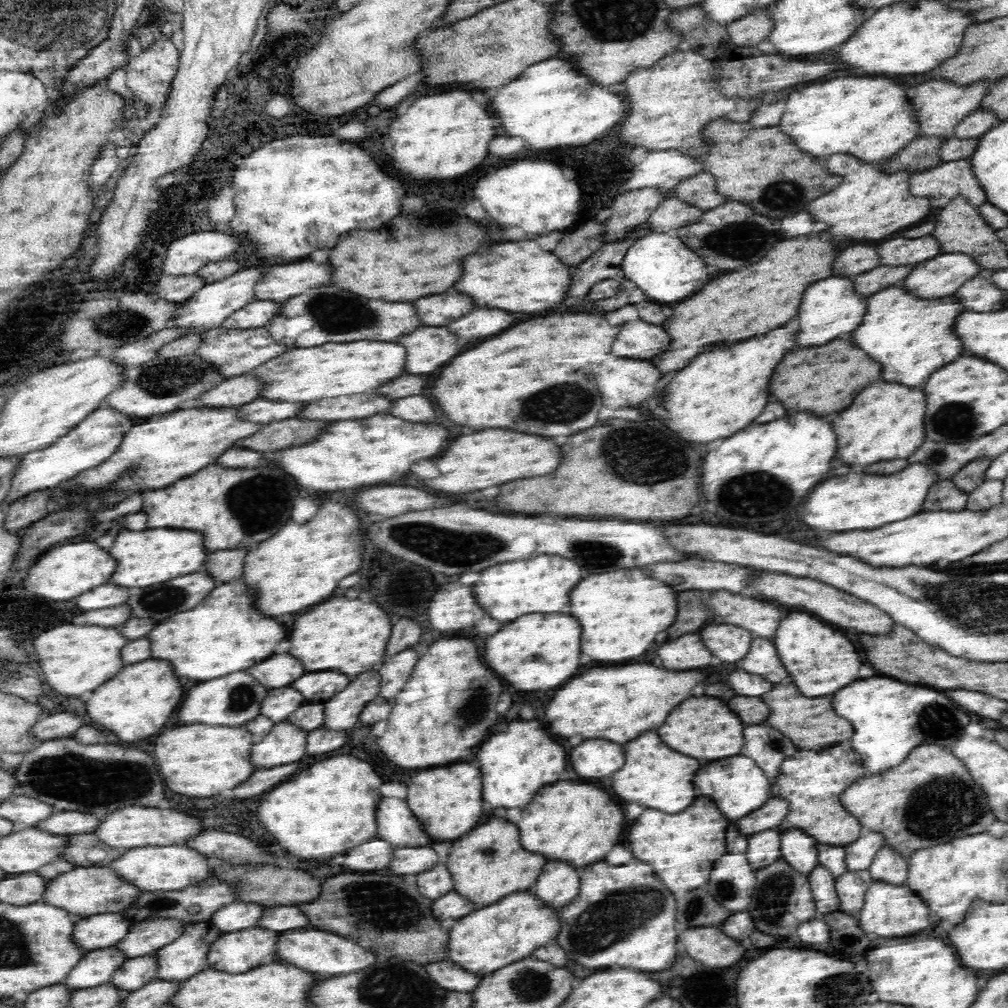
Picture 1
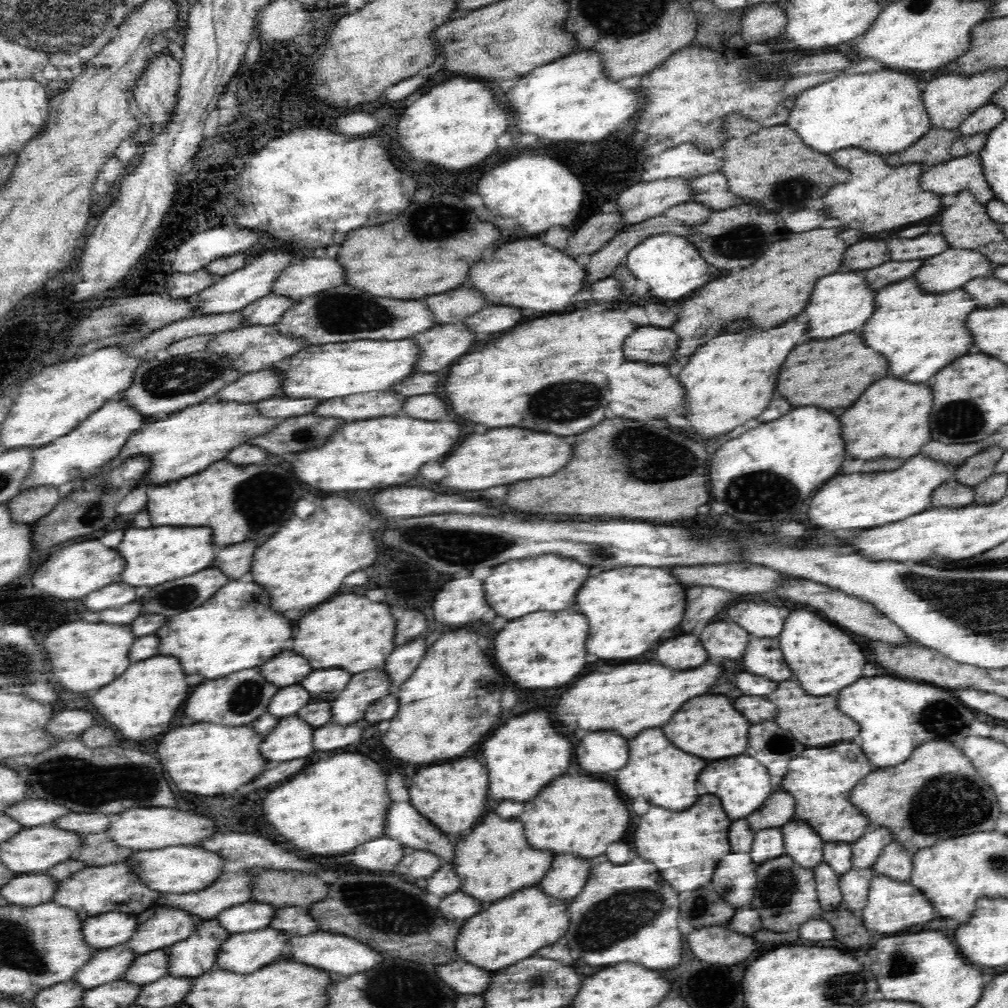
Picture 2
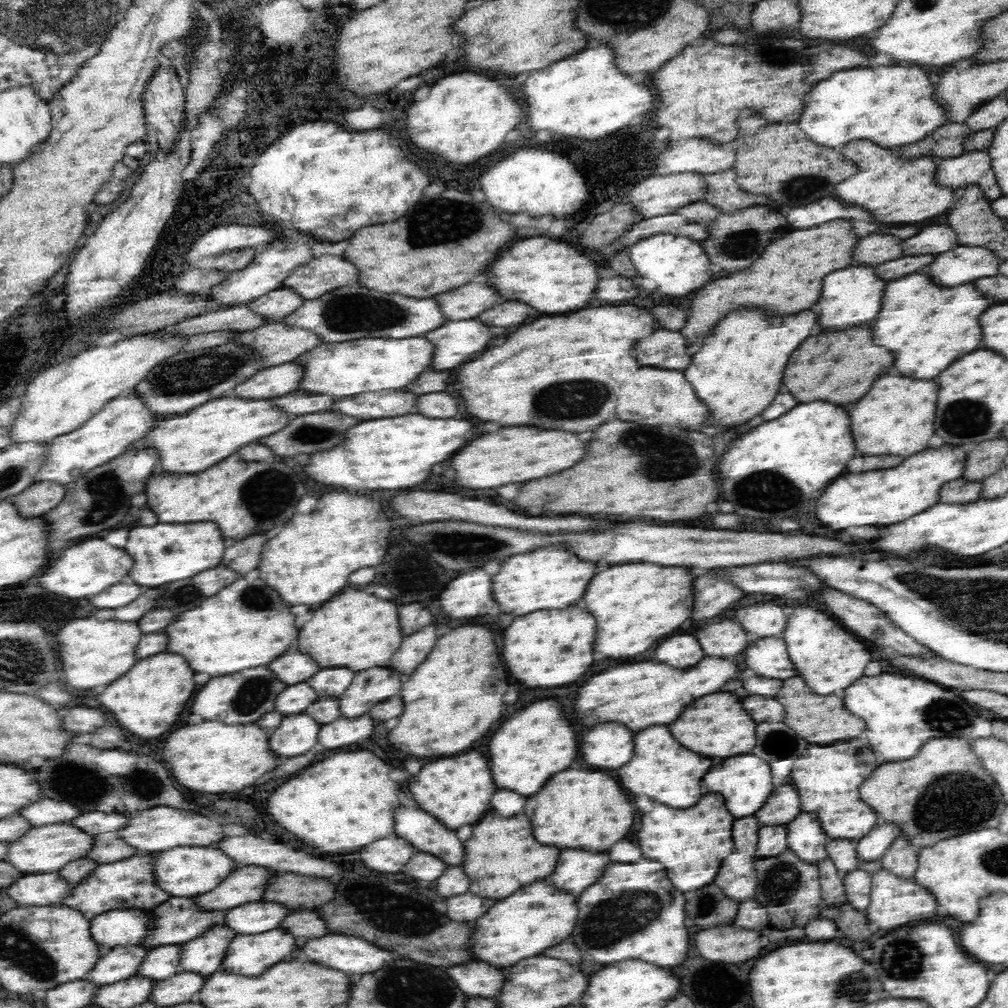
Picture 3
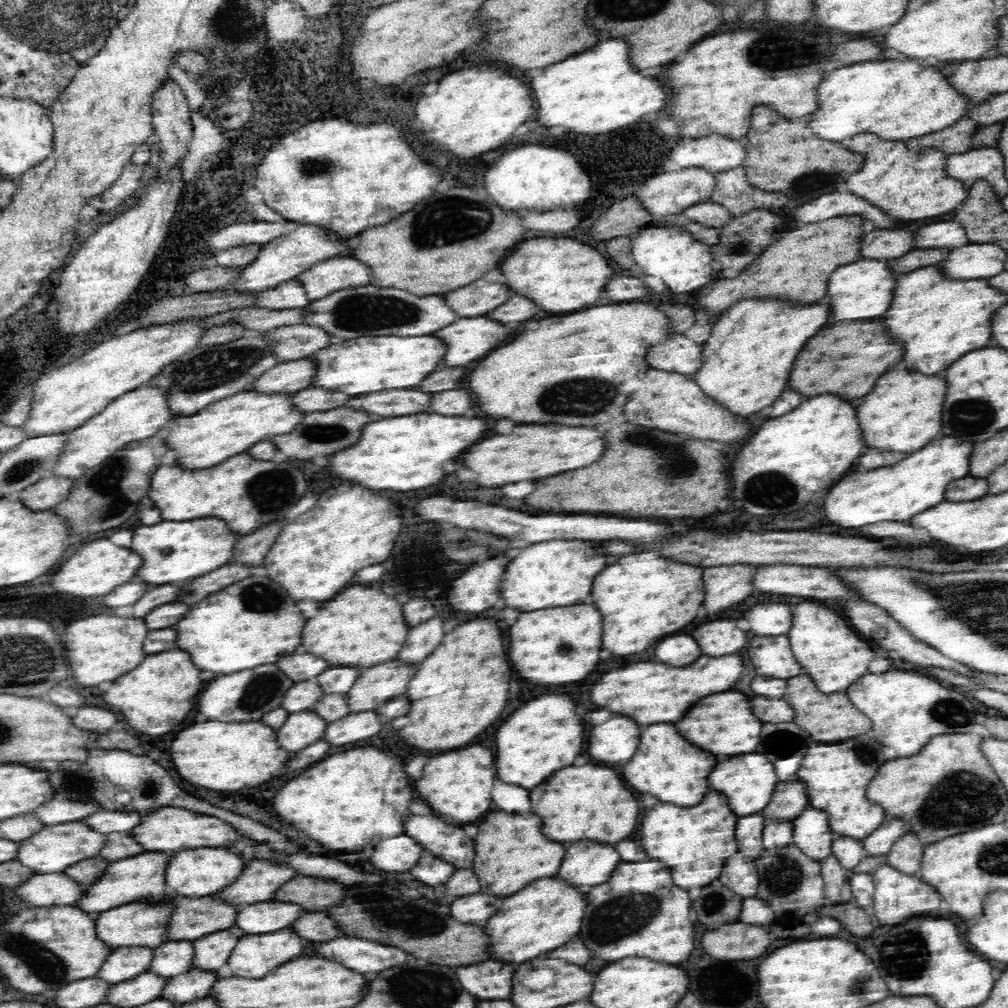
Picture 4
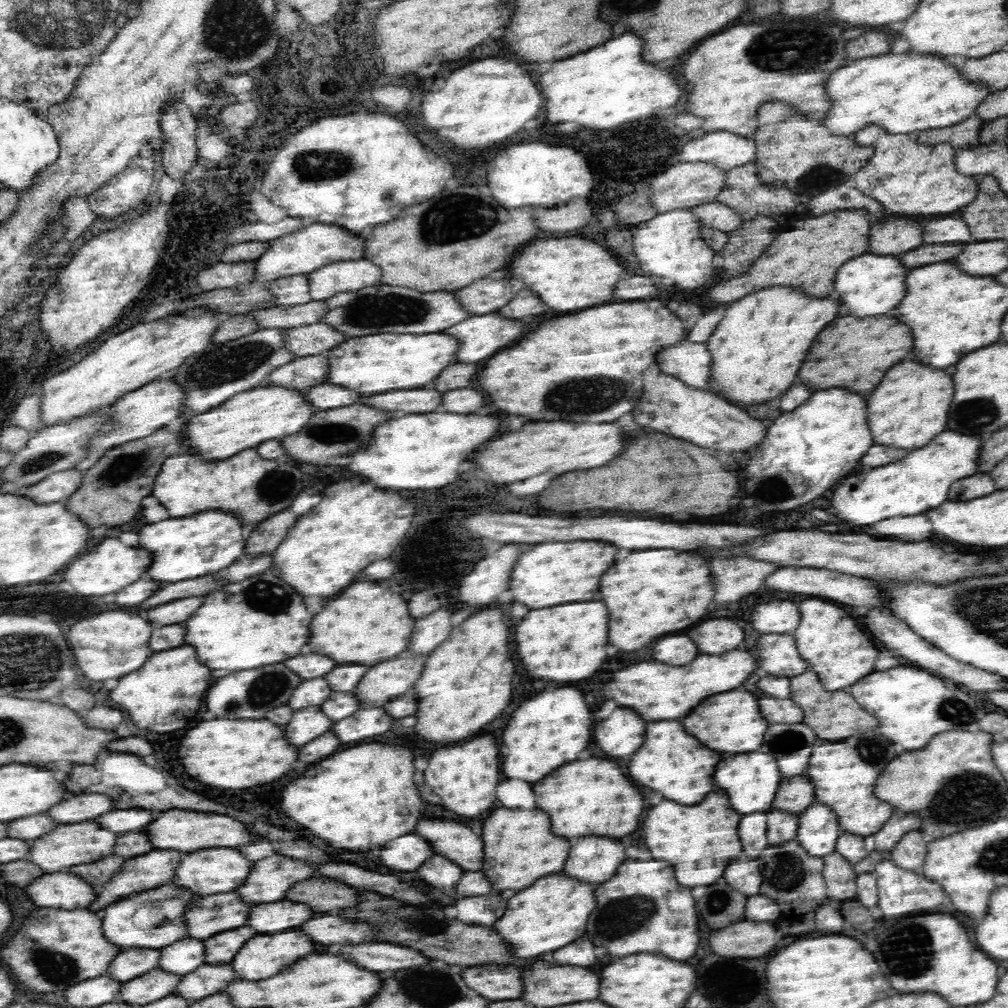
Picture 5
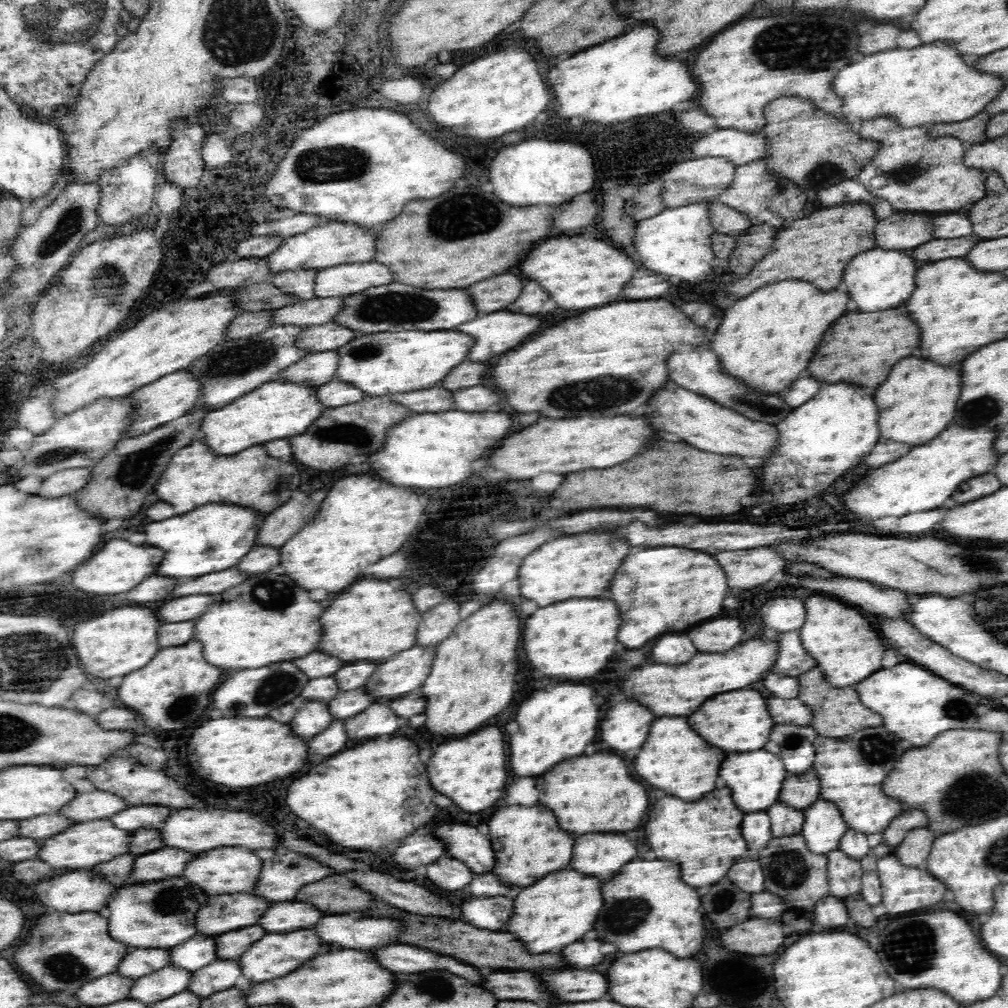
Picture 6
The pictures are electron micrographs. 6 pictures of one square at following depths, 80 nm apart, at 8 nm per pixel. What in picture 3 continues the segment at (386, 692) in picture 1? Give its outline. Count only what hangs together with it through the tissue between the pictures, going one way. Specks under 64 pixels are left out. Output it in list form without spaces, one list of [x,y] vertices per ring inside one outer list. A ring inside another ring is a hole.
[[[428,624],[424,630],[406,636],[400,650],[392,656],[392,668],[410,676],[414,668],[426,658],[426,654],[430,654],[430,648],[436,644],[436,640],[438,634],[434,624]]]

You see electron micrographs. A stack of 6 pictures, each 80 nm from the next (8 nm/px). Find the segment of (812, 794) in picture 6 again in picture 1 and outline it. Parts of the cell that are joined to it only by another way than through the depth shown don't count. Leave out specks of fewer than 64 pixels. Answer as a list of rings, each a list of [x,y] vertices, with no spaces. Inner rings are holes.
[[[770,798],[762,808],[748,814],[746,818],[740,818],[736,824],[740,826],[742,834],[756,834],[768,828],[778,828],[782,818],[786,818],[786,810],[790,810],[790,806],[786,806],[784,798]]]

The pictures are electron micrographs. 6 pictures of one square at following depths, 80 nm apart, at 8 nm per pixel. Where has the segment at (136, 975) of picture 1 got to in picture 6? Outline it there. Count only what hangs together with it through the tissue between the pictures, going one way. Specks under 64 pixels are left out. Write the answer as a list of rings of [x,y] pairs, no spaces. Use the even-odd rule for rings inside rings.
[[[197,934],[168,951],[170,951],[170,965],[196,972],[202,966],[208,966],[215,961],[214,937]]]

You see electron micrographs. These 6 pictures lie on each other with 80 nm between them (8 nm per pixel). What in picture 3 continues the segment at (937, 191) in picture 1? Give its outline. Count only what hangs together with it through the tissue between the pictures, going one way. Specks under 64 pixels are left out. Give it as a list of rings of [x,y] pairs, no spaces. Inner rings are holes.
[[[987,149],[972,151],[956,158],[942,159],[934,170],[935,186],[956,190],[960,187],[978,186],[982,196],[991,201],[1002,197],[1002,189],[994,178]]]

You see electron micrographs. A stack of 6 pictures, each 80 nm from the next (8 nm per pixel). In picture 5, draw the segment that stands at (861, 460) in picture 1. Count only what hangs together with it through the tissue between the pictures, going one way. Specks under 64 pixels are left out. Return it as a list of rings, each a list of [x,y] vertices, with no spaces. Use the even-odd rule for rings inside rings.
[[[902,360],[868,398],[868,426],[874,444],[882,442],[904,450],[926,446],[936,434],[944,432],[946,418],[950,418],[950,398],[954,398],[950,374],[930,370],[930,366],[922,366],[914,360]]]

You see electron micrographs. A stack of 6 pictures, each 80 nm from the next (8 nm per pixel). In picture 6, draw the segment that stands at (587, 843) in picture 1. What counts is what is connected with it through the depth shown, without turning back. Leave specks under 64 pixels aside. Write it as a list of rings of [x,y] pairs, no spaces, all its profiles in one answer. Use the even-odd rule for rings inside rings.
[[[596,752],[592,756],[570,758],[570,762],[560,762],[554,770],[548,770],[538,780],[536,786],[542,792],[538,802],[548,806],[556,814],[558,824],[560,824],[562,830],[576,832],[576,834],[586,834],[586,832],[628,832],[628,830],[638,828],[642,824],[642,820],[644,820],[644,816],[648,814],[648,808],[650,808],[648,790],[630,774],[628,764],[618,754]]]

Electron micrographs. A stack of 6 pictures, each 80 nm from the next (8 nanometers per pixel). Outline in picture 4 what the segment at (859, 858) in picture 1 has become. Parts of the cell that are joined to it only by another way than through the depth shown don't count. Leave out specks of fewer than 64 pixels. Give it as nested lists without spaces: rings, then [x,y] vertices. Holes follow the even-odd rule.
[[[886,818],[870,836],[861,840],[866,856],[888,854],[891,846],[902,836],[910,832],[910,824],[898,822],[898,818]]]

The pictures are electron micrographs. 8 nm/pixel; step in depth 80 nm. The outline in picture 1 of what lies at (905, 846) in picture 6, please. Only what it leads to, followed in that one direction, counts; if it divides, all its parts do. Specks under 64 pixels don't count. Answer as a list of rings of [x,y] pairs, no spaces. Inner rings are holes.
[[[888,845],[876,852],[870,864],[870,875],[874,881],[884,881],[891,885],[904,885],[908,874],[907,857],[894,852]]]

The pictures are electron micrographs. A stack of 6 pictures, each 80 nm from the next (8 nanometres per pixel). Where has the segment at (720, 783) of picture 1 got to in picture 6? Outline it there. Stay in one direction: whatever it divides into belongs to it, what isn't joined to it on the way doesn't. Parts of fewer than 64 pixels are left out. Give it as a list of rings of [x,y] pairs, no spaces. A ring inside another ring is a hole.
[[[762,750],[754,752],[744,752],[744,754],[730,754],[720,768],[720,778],[730,786],[732,798],[736,806],[744,812],[754,812],[754,810],[768,810],[772,804],[778,802],[782,784],[786,778],[786,768],[780,756]]]

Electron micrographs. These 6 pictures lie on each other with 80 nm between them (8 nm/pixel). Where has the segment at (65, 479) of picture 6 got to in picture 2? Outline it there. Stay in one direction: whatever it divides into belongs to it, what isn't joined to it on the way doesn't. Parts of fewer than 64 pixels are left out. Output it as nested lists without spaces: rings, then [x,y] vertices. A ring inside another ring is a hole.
[[[44,485],[37,486],[36,489],[19,492],[7,505],[14,522],[34,524],[37,520],[46,516],[46,513],[52,510],[60,500],[58,487]]]

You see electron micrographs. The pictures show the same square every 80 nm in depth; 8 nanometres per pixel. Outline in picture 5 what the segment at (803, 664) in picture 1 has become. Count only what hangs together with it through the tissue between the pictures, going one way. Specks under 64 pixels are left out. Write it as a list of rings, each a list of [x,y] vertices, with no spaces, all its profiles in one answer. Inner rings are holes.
[[[808,598],[800,604],[802,622],[796,628],[796,646],[800,656],[814,668],[822,686],[828,692],[852,686],[866,674],[874,672],[878,660],[878,648],[870,640],[870,634],[858,626],[858,618],[848,614],[844,608],[824,602],[820,598]]]

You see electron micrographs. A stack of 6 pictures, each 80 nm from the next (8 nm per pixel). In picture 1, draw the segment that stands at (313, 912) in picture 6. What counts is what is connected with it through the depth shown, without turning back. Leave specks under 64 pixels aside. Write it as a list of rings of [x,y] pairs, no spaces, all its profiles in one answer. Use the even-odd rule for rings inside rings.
[[[234,902],[216,910],[209,922],[223,933],[246,930],[246,928],[258,926],[258,918],[262,918],[264,910],[264,906],[258,906],[258,904]]]

